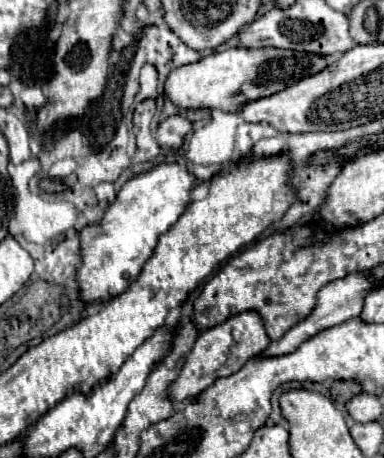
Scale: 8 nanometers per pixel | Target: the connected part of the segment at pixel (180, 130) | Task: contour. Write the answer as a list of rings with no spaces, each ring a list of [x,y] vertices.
[[[171,116],[157,128],[157,142],[163,150],[181,148],[185,136],[191,132],[191,122],[183,116]]]

